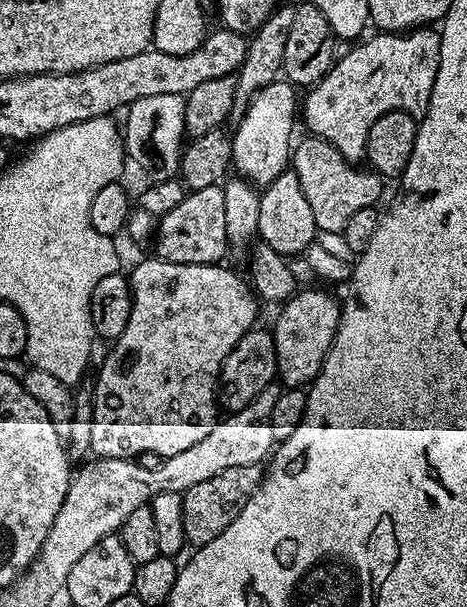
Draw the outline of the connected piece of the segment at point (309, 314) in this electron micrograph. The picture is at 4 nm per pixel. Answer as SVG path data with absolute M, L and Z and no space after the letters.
M303 287L282 302L279 318L273 324L275 335L275 371L278 380L287 387L307 387L321 371L339 330L340 302L323 289Z

